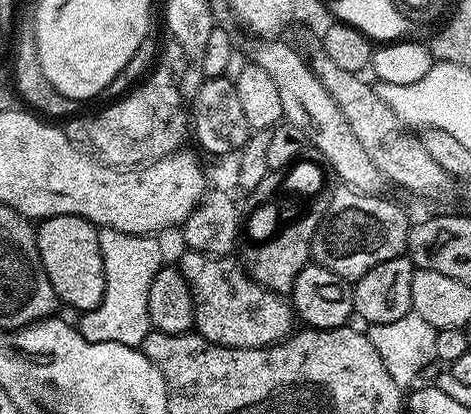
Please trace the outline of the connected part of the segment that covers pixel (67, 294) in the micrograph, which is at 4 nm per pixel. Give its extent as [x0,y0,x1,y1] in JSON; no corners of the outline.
[36,215,104,314]

